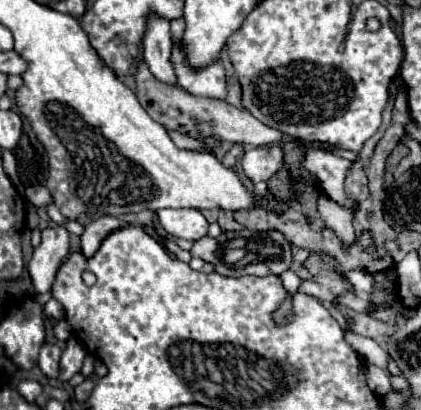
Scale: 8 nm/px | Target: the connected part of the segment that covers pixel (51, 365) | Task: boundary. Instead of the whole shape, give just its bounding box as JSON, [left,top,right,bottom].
[39,344,61,380]

